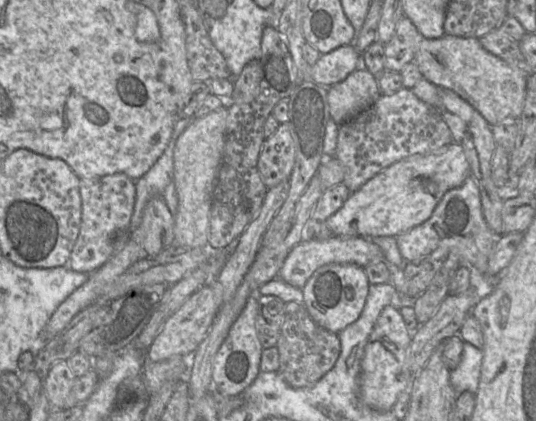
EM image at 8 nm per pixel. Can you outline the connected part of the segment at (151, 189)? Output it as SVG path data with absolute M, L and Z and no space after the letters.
M180 118L174 125L171 139L163 154L139 179L135 180L136 197L131 217L131 232L141 224L144 208L154 196L161 196L169 182L173 180L173 153L176 140L190 124L191 118Z

